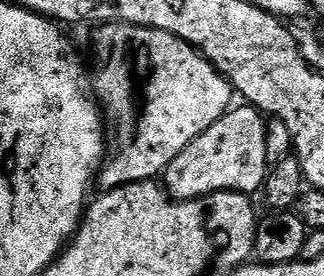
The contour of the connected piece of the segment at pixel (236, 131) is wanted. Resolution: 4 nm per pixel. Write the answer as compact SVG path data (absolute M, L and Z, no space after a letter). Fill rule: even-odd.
M233 106L210 130L198 134L168 167L162 183L173 200L200 200L215 192L259 193L265 187L270 165L266 154L268 120L255 106Z

